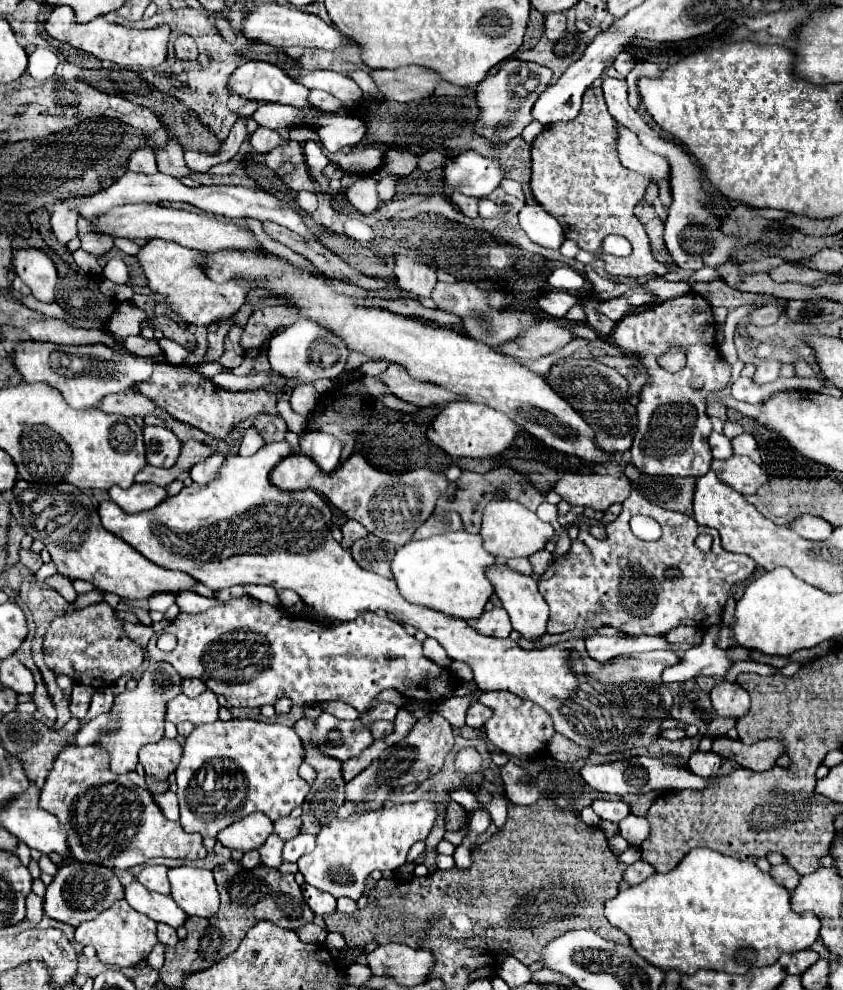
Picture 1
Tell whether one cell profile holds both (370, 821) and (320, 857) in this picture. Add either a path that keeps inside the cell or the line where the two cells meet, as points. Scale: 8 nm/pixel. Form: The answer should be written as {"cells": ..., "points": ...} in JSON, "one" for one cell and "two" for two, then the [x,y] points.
{"cells":"one","points":[[343,838]]}

